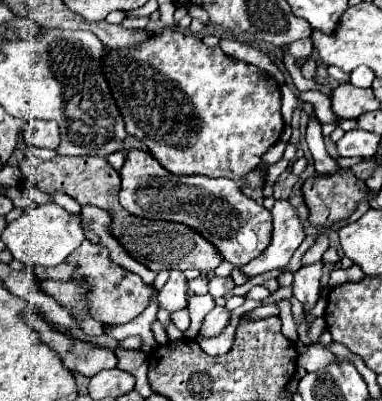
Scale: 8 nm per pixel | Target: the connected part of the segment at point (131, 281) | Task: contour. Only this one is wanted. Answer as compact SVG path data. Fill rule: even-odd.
M82 241L78 249L74 249L66 261L62 261L56 267L36 267L34 269L38 279L88 279L92 283L92 299L88 299L88 309L92 311L92 317L100 323L128 323L136 319L148 305L148 299L152 295L152 287L142 283L142 279L130 271L124 271L120 265L112 263L108 259L108 251L104 247Z

